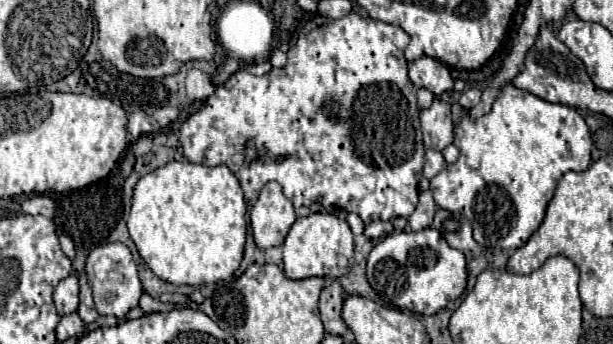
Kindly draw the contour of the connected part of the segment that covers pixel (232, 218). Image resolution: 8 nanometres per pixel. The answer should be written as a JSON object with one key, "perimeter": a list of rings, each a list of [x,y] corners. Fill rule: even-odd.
{"perimeter":[[[171,161],[137,181],[127,227],[139,255],[159,279],[199,287],[227,281],[239,269],[247,235],[246,213],[239,181],[227,167]]]}

